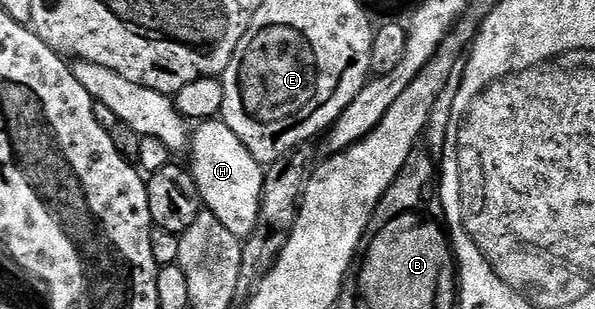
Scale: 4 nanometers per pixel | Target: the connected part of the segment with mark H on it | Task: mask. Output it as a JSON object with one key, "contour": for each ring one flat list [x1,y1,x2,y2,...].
{"contour":[[220,118,195,125,190,136,191,152,190,171,196,179,203,207,213,212,218,222,222,222,222,226,230,230,230,234,245,238,254,230,254,224,258,221,264,168,253,158,250,150,246,150,246,146,238,142,230,126,226,126]]}

